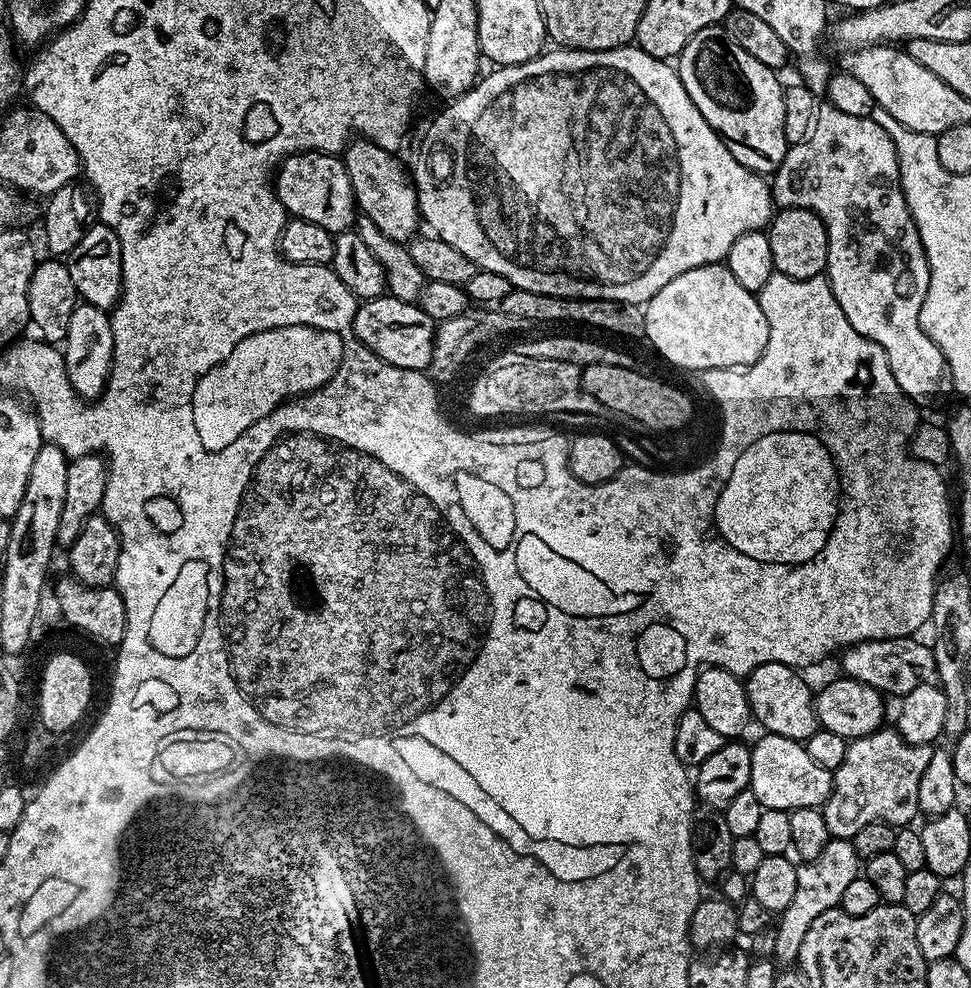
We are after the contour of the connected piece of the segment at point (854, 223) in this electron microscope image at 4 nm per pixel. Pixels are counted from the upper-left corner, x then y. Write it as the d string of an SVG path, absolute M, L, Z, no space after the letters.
M821 103L816 109L816 121L812 127L812 133L802 142L789 147L786 158L776 167L775 173L771 177L770 187L772 199L780 208L805 208L818 214L818 218L822 218L828 235L828 267L826 269L828 285L832 288L834 298L838 298L838 306L842 306L842 314L846 314L846 318L850 318L850 326L854 326L854 330L858 330L858 334L862 334L878 346L882 346L882 350L886 354L886 362L890 362L890 374L894 374L894 382L898 382L902 394L906 394L906 398L920 410L942 403L948 395L951 397L954 389L950 362L946 362L942 350L938 350L938 346L924 333L920 325L922 302L926 302L926 290L930 286L930 266L924 253L922 238L918 234L918 226L914 222L912 211L908 208L904 191L900 185L898 154L894 142L890 142L890 134L886 134L886 130L882 130L882 126L878 126L878 122L874 122L871 116L854 118L854 114L842 114L842 110L838 110L830 103Z

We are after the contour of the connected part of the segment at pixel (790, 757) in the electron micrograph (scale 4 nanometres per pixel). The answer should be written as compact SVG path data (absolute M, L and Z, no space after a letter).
M764 734L761 737L757 744L751 745L748 783L750 791L754 798L758 798L760 805L764 809L782 810L789 814L796 808L823 809L832 793L833 773L818 766L818 762L813 762L801 741L771 734Z

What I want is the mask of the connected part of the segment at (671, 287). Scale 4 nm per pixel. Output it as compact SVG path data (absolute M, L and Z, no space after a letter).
M703 264L678 274L644 309L644 336L680 368L746 368L766 350L770 326L757 293L746 290L723 264Z

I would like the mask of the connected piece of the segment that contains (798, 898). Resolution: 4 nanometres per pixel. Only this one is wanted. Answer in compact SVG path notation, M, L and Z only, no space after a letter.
M835 838L829 839L818 858L801 863L797 867L798 886L794 890L794 898L790 906L786 906L786 910L779 913L774 924L776 937L772 956L777 965L788 966L795 961L798 950L802 948L802 938L806 938L806 930L810 930L814 918L826 914L826 910L840 907L843 891L846 890L846 886L850 886L850 882L854 882L856 877L861 875L861 872L862 862L851 840Z

